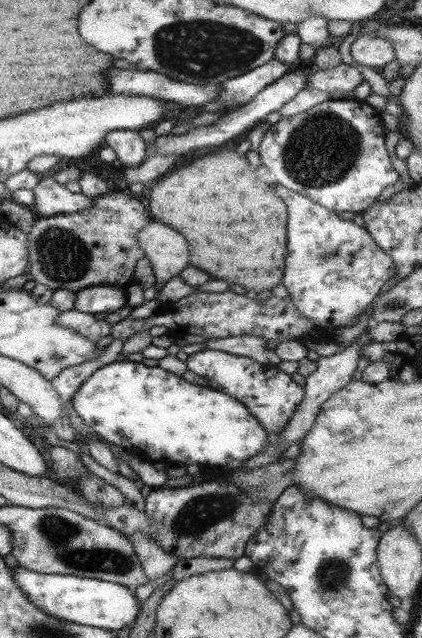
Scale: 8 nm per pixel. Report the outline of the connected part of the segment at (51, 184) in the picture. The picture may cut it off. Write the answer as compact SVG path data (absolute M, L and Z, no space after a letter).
M53 176L39 181L33 189L34 207L38 217L59 216L77 213L89 209L95 198L87 197L83 192L74 192L59 184Z

